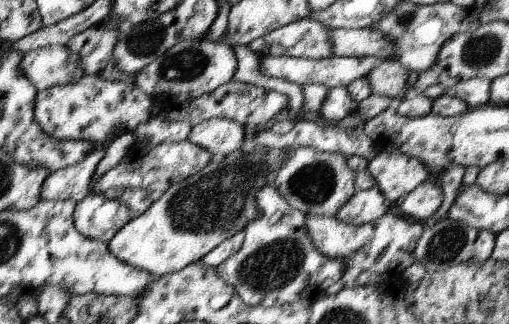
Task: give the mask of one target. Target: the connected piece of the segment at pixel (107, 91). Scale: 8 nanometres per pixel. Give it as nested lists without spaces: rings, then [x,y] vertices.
[[[83,74],[79,81],[69,83],[69,85],[54,85],[43,91],[36,92],[33,121],[41,127],[41,131],[49,137],[59,139],[59,141],[89,141],[91,143],[91,151],[95,149],[103,149],[107,147],[113,138],[119,137],[122,133],[131,133],[135,131],[135,127],[139,123],[149,121],[151,113],[152,99],[143,93],[141,89],[137,89],[135,84],[127,83],[127,81],[105,81],[101,77],[95,75]]]

